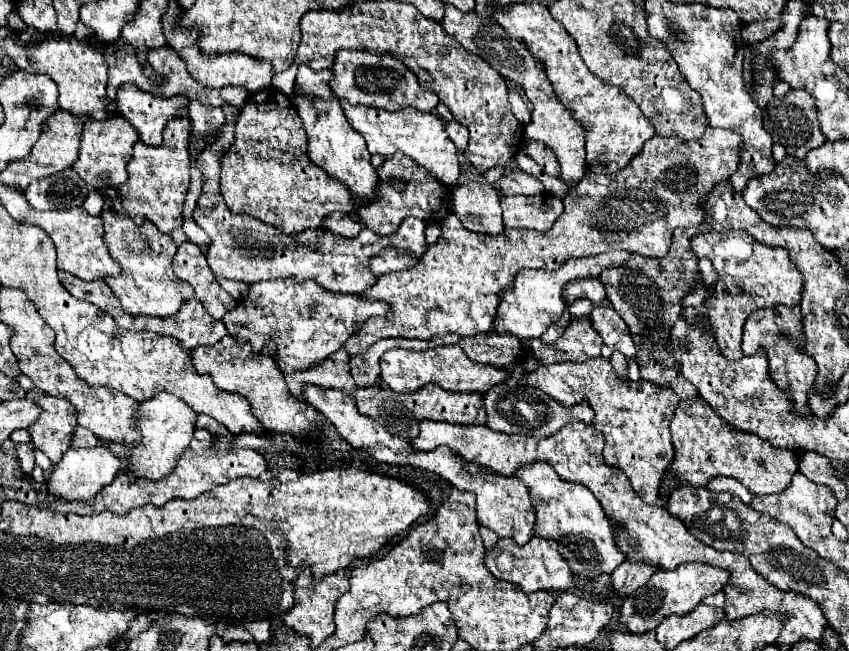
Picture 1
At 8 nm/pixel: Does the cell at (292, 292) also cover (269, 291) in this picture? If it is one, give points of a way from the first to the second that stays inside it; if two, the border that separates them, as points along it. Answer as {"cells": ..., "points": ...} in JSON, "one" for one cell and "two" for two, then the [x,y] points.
{"cells":"one","points":[[283,299]]}

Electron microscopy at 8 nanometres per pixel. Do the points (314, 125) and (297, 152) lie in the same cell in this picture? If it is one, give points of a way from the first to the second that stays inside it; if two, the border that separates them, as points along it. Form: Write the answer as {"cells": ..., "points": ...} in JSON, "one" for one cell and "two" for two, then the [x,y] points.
{"cells":"two","points":[[290,97],[291,103],[295,106],[301,118],[303,129],[308,139],[308,158],[330,175]]}

